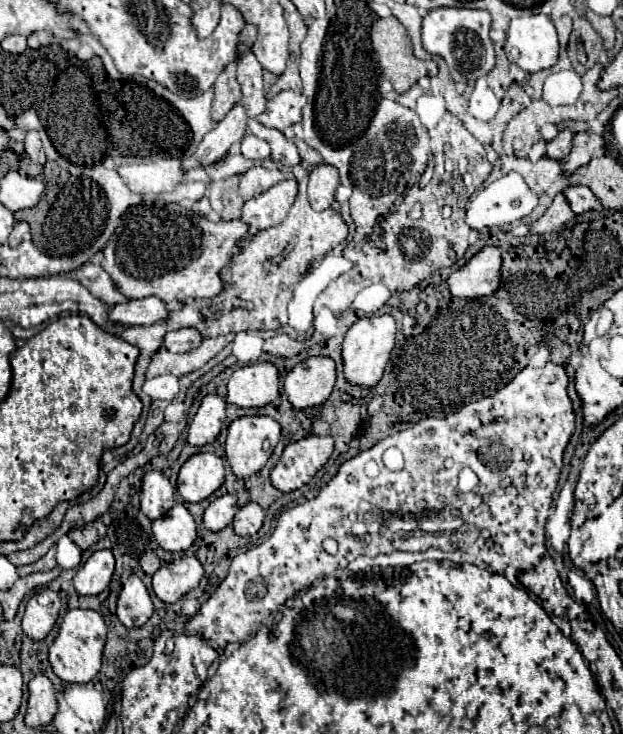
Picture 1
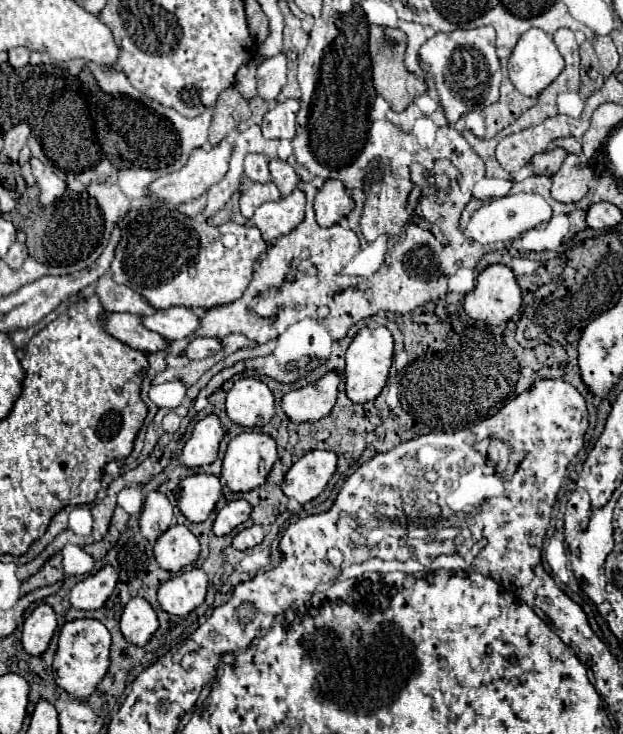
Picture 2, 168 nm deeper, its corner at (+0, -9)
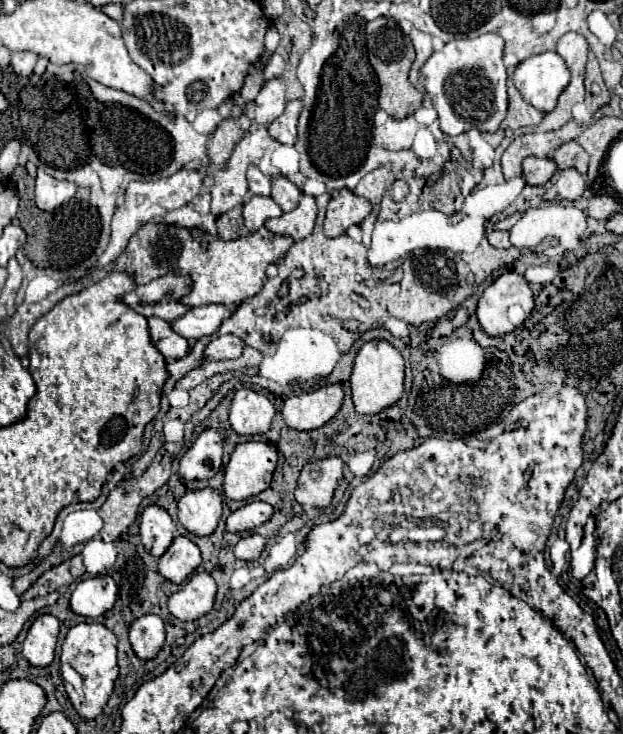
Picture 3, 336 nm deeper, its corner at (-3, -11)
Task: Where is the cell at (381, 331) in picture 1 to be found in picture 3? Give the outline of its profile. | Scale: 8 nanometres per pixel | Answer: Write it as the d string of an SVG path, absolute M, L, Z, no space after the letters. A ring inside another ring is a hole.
M370 340L362 344L352 366L352 400L358 414L378 414L400 400L404 390L404 358L388 340Z

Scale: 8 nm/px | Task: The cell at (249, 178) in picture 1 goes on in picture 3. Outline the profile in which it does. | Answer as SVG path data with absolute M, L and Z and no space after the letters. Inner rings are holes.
M252 196L244 204L244 226L248 232L256 232L268 218L280 216L280 206L270 196Z

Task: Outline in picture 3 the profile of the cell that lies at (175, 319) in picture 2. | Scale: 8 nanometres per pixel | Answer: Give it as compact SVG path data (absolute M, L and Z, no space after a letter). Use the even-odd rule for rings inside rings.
M206 304L190 308L184 316L172 322L172 330L186 340L200 340L202 336L212 336L224 318L232 314L230 308L222 304Z

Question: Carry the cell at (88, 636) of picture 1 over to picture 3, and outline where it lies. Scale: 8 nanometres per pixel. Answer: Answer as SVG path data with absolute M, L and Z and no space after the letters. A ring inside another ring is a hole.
M98 622L76 624L66 634L66 640L62 644L62 656L60 656L60 660L68 662L82 676L82 682L84 682L82 684L84 692L83 696L81 696L70 683L63 681L65 690L75 711L82 718L96 718L102 712L102 708L106 706L106 702L108 702L108 698L112 694L114 682L118 678L116 636L104 624L98 624Z

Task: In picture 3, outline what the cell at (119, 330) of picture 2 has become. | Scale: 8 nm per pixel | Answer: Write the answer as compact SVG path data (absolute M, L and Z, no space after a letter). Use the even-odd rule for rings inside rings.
M148 318L148 330L150 330L152 344L162 352L162 356L166 358L166 362L178 360L178 358L182 358L182 356L188 354L190 342L186 338L178 336L170 328L170 322L160 320L160 318Z

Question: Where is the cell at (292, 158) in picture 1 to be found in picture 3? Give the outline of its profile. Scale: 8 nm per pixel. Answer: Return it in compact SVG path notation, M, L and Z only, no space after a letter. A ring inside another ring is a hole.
M274 176L272 178L272 198L278 202L282 212L296 208L300 194L302 194L300 188L296 184L292 184L286 176Z

